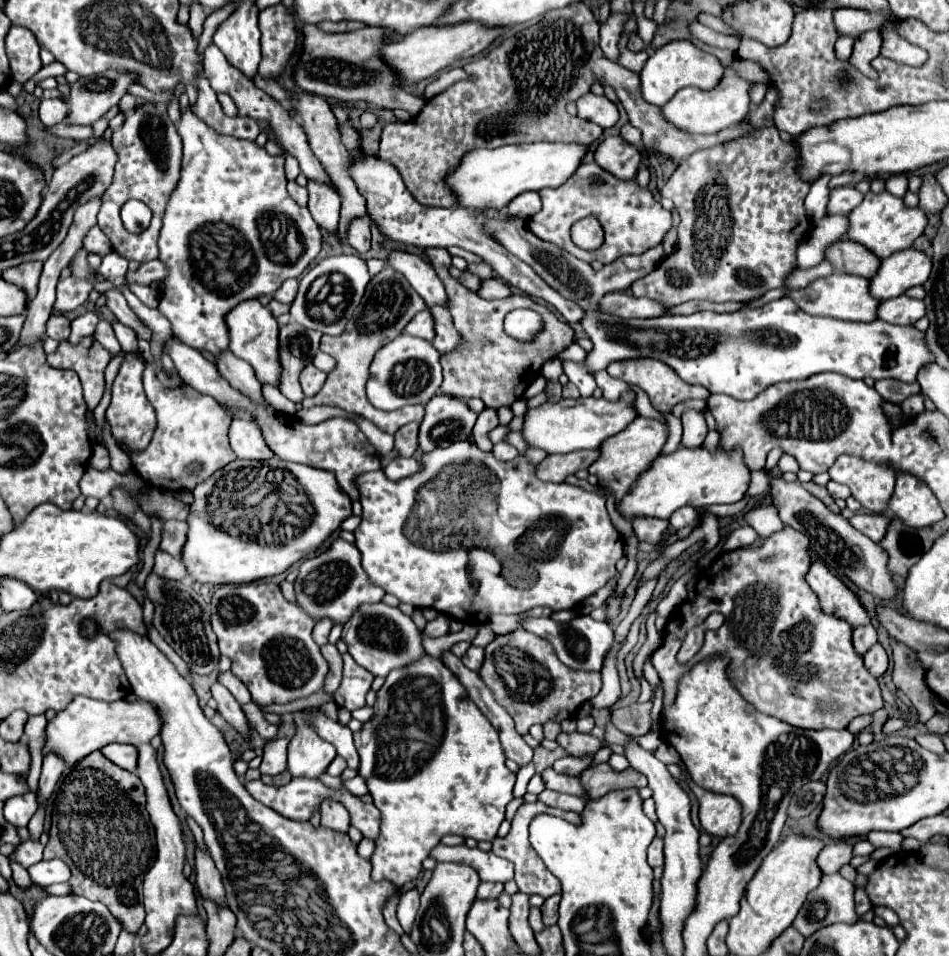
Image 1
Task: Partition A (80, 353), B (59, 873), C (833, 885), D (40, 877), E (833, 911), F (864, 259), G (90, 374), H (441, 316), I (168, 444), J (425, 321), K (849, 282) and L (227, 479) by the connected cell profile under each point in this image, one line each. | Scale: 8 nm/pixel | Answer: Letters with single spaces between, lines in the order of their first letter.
A G
B D
C E
F
H
I
J
K
L

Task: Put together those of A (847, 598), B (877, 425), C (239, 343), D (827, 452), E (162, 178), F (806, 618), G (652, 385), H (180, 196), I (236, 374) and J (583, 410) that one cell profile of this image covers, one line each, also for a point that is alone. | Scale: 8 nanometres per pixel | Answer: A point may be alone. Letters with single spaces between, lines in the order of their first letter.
A
B D
C
E
F
G
H
I
J

